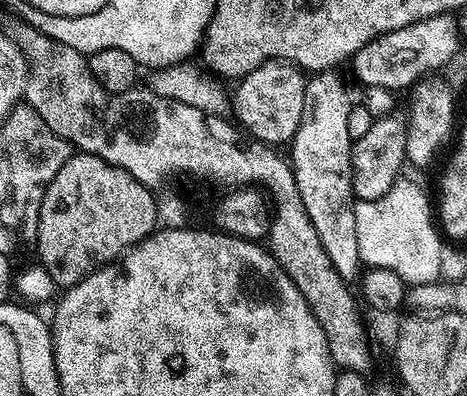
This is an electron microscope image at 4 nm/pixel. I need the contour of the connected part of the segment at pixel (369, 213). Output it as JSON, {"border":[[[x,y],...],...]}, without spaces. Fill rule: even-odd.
{"border":[[[401,177],[391,189],[374,201],[359,200],[353,206],[354,229],[358,233],[361,264],[390,269],[405,284],[435,283],[440,275],[441,232],[434,222],[434,211],[428,208],[428,195],[407,177]]]}

